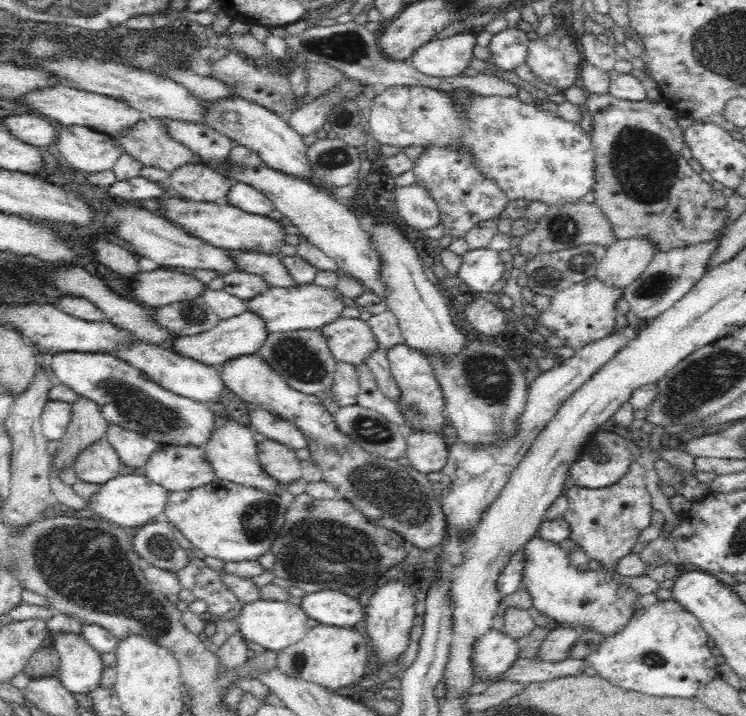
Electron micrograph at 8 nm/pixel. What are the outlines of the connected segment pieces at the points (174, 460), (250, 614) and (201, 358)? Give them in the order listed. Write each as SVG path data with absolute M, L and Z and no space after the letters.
M161 444L142 474L168 491L186 491L212 483L214 470L202 446Z
M254 600L254 602L241 604L239 614L236 617L236 625L241 631L244 639L251 640L260 644L265 649L280 651L301 638L311 628L314 628L312 618L306 615L306 612L300 605L290 604L290 602L276 600Z
M247 308L235 317L219 320L210 330L200 334L179 336L171 342L170 349L182 356L189 356L202 364L218 367L227 360L240 355L256 353L260 345L266 340L269 332L265 329L265 322Z

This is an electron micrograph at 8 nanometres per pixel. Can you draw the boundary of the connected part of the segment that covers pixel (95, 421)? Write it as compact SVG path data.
M81 397L74 400L71 411L70 424L51 458L57 474L62 473L65 468L74 467L76 456L104 437L109 425L101 408L93 400Z

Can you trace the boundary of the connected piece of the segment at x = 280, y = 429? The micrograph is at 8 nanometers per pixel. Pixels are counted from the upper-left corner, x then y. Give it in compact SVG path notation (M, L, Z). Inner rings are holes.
M256 408L248 413L250 413L248 419L252 427L260 434L264 434L267 439L278 441L295 451L306 448L306 436L294 423L262 408Z

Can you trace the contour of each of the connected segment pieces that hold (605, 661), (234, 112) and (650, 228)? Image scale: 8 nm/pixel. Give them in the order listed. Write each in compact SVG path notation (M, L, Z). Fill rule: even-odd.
M670 598L657 601L648 608L638 609L619 633L606 637L594 652L583 658L583 661L590 668L594 668L603 679L624 690L636 690L650 696L693 698L699 689L721 676L723 672L707 645L708 639L709 634L702 628L699 620Z
M228 96L215 102L204 100L204 118L206 125L215 129L220 135L257 152L266 166L296 178L303 178L311 182L316 188L332 194L332 185L322 183L314 173L312 165L306 157L303 137L296 133L282 117L275 112L260 106L241 96Z
M590 93L585 108L592 117L592 144L595 150L595 183L591 191L594 204L599 206L610 221L616 238L638 238L647 236L656 246L657 252L672 248L686 248L716 238L726 224L726 200L722 191L715 190L705 182L700 173L690 167L682 157L683 130L675 121L676 111L666 102L622 100L610 93ZM598 156L606 156L612 172L598 172Z

